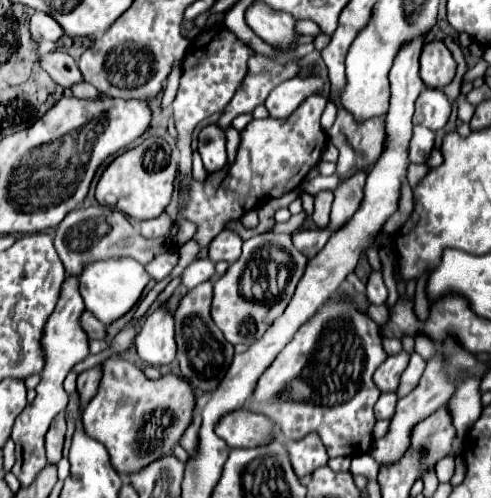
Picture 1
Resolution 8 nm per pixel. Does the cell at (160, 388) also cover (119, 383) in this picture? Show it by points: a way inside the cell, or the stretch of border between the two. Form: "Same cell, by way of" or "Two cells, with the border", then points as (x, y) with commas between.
Same cell, by way of (139, 392)

